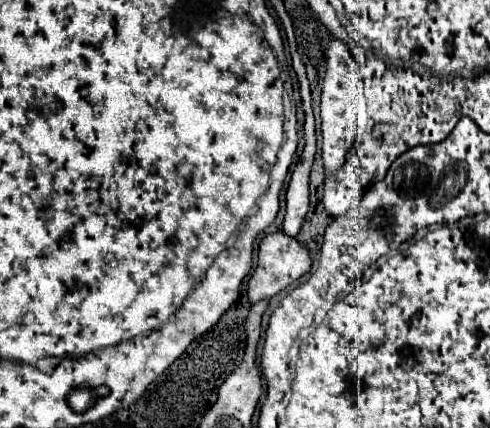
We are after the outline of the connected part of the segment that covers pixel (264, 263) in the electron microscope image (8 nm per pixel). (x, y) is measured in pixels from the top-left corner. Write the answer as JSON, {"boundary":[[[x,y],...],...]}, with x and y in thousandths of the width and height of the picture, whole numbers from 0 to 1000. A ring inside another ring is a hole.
{"boundary":[[[576,540],[543,549],[531,563],[531,577],[527,577],[527,619],[506,652],[506,699],[510,699],[510,708],[527,708],[531,699],[559,694],[576,675],[584,675],[592,661],[600,661],[604,652],[624,643],[633,633],[633,619],[637,619],[637,610],[633,610],[629,582],[616,568],[608,568],[600,554],[592,554]]]}

